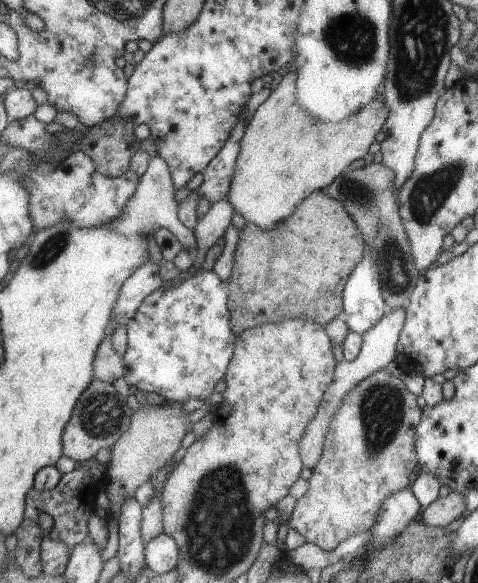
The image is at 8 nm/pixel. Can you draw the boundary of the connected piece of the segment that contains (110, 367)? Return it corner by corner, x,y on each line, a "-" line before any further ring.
111,335
106,336
99,344
93,360
93,378
112,384
124,374
124,363
111,343

